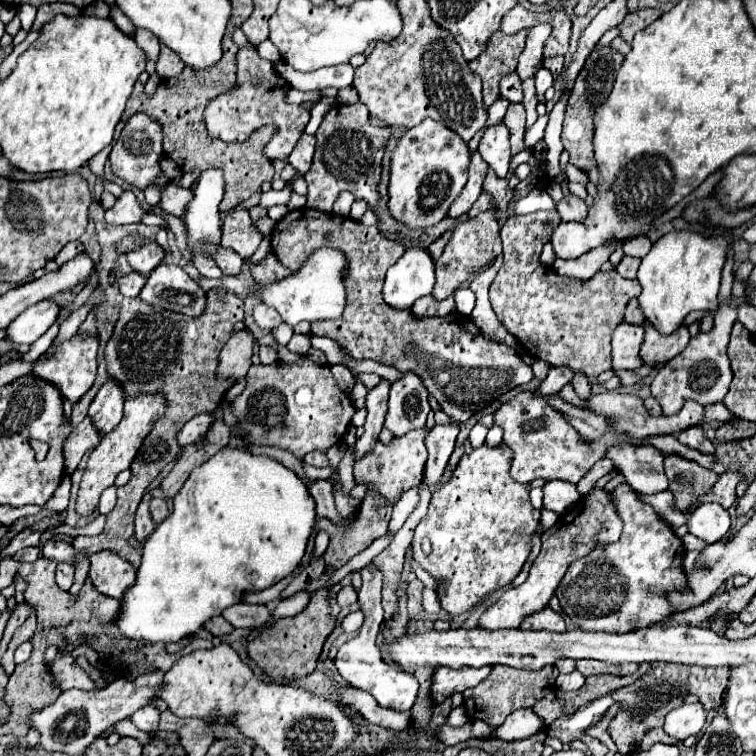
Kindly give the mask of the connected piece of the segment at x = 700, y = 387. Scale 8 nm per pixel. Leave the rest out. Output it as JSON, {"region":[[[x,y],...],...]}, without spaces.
{"region":[[[729,299],[727,303],[719,305],[715,325],[709,333],[697,333],[695,337],[691,337],[689,345],[683,349],[683,353],[679,353],[679,357],[673,357],[671,361],[659,367],[659,373],[651,383],[651,395],[657,399],[665,415],[677,415],[687,399],[706,401],[708,404],[712,400],[714,402],[723,400],[733,381],[733,369],[727,357],[727,343],[735,321],[737,321],[737,303],[735,299]]]}

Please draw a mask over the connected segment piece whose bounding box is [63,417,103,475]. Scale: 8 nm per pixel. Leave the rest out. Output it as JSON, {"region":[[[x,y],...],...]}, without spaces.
{"region":[[[85,417],[79,425],[73,427],[71,437],[65,441],[65,461],[67,461],[67,473],[73,475],[85,455],[87,449],[95,449],[103,439],[103,433],[93,425],[89,417]]]}

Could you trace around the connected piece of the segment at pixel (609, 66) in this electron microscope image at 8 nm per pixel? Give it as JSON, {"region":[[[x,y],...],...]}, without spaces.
{"region":[[[605,47],[597,53],[591,53],[585,61],[585,67],[577,75],[577,81],[575,81],[575,87],[571,91],[571,99],[569,99],[569,105],[567,105],[567,111],[565,111],[561,139],[563,139],[565,149],[569,151],[571,163],[581,171],[595,171],[597,169],[597,163],[595,163],[595,157],[593,157],[593,135],[595,135],[593,115],[595,115],[595,109],[601,107],[601,103],[611,93],[615,73],[621,67],[623,59],[625,57],[621,53],[617,53],[611,47]]]}

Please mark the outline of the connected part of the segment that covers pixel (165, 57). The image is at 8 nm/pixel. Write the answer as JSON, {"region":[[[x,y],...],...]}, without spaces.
{"region":[[[161,45],[161,55],[159,55],[159,61],[157,61],[157,75],[161,79],[177,77],[183,71],[183,67],[185,65],[179,61],[179,57],[175,53],[171,53],[171,49]]]}

